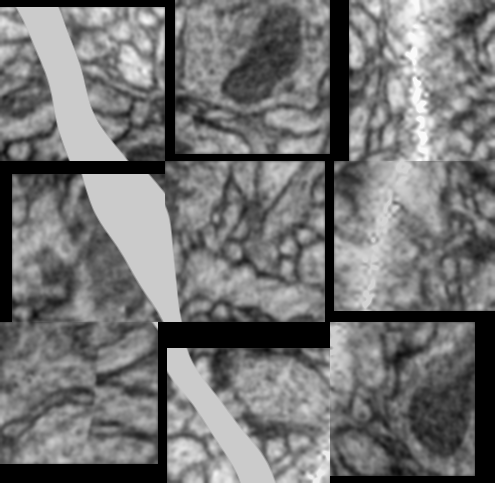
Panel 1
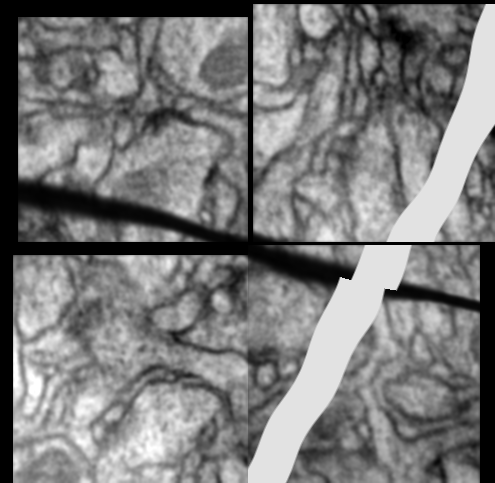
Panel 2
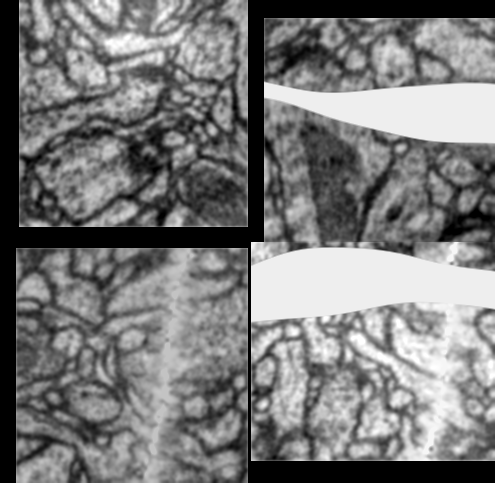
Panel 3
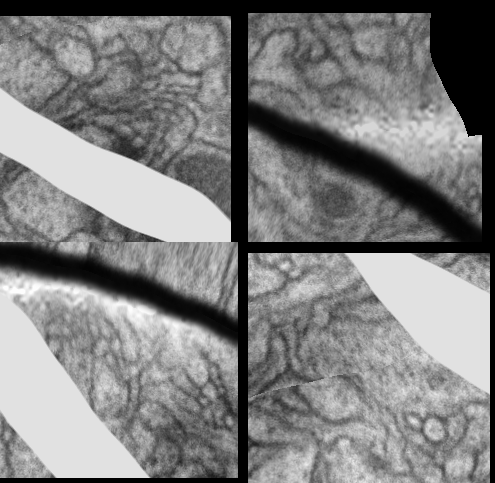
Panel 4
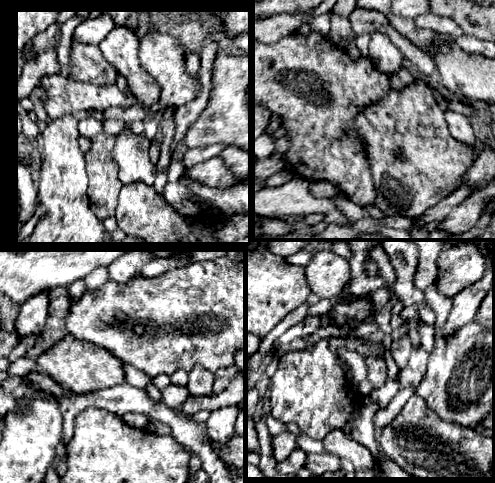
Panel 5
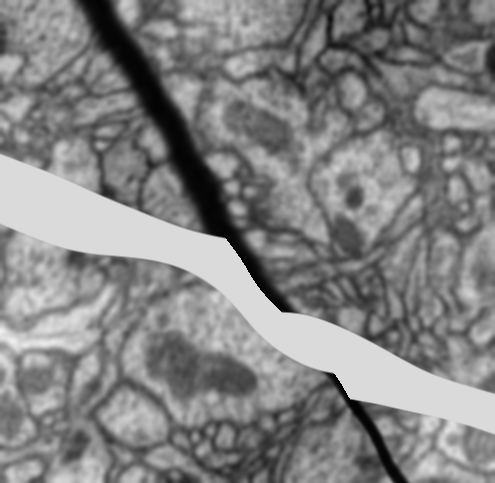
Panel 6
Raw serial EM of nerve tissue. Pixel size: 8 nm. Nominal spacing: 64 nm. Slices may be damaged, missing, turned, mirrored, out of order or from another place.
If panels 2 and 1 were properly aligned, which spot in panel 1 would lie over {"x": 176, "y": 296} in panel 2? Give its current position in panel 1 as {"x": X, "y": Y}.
{"x": 115, "y": 335}

